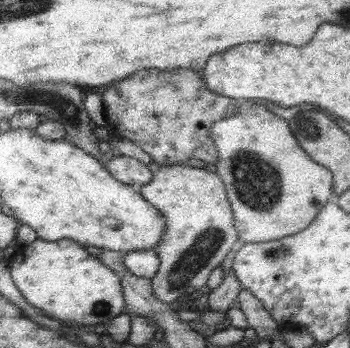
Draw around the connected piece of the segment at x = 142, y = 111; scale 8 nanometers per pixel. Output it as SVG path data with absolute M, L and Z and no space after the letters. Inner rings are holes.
M156 68L143 69L134 72L126 79L110 84L102 96L109 133L117 138L131 140L151 156L153 163L159 165L181 165L190 158L199 158L206 164L215 164L218 161L218 152L210 137L211 125L241 112L245 107L243 101L211 92L206 87L200 72L188 68L167 71Z

